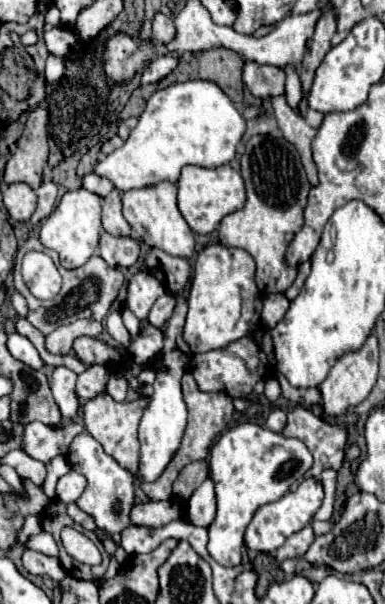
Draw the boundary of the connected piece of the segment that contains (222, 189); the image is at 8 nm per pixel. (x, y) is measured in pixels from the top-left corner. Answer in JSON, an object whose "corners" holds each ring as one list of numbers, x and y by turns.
{"corners":[[229,164,219,168,201,168,201,166,185,166,177,180,177,206,189,228,197,234,211,234,223,216,239,210,245,204,245,186,243,178]]}

